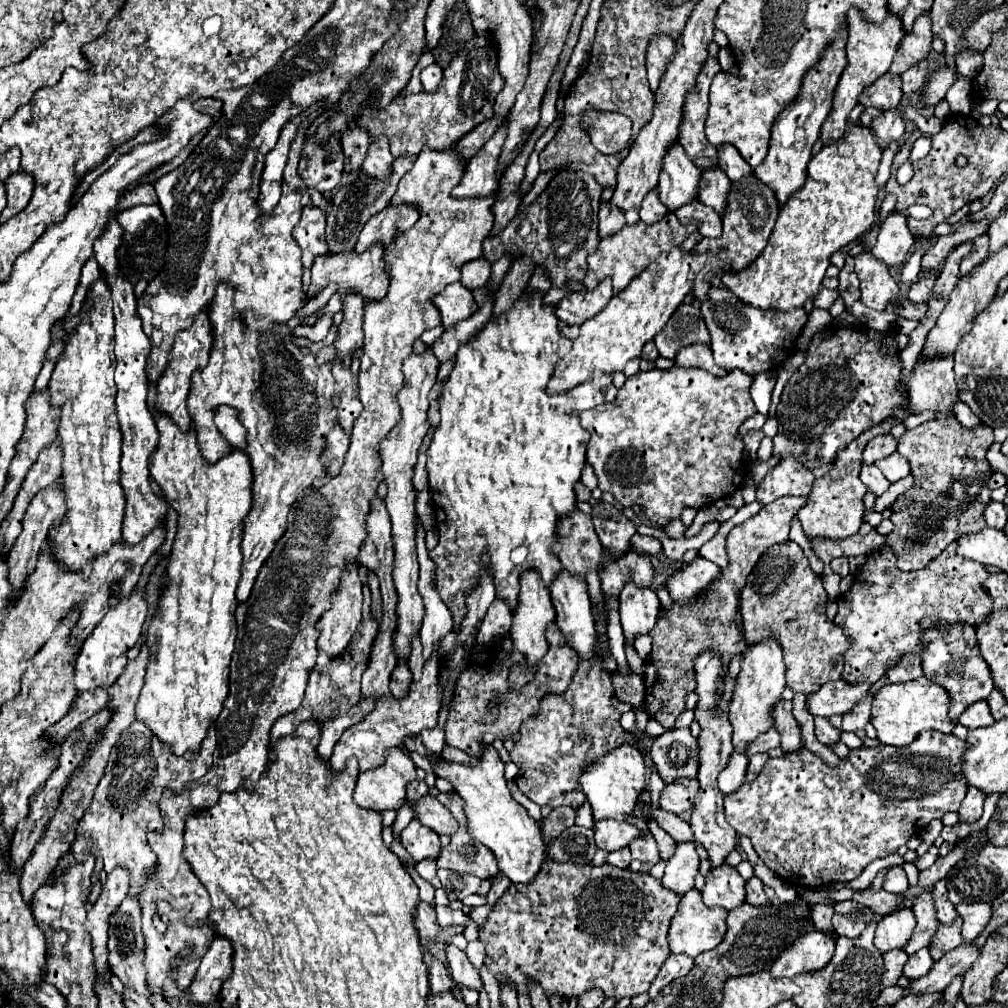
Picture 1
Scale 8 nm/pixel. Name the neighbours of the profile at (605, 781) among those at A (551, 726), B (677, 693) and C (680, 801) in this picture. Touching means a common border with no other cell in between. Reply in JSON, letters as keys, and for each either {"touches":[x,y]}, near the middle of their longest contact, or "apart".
{"A":{"touches":[599,760]},"B":"apart","C":"apart"}

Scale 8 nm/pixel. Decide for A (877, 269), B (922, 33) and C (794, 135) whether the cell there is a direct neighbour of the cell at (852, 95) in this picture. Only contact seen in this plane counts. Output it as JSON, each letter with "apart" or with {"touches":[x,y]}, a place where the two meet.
{"A":"apart","B":{"touches":[897,51]},"C":{"touches":[836,85]}}

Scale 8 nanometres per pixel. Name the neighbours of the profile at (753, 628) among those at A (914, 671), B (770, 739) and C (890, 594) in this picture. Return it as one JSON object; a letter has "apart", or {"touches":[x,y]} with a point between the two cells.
{"A":"apart","B":"apart","C":{"touches":[850,644]}}

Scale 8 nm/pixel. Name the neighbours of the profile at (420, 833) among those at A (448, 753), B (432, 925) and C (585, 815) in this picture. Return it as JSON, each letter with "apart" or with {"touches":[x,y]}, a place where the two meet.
{"A":"apart","B":"apart","C":"apart"}

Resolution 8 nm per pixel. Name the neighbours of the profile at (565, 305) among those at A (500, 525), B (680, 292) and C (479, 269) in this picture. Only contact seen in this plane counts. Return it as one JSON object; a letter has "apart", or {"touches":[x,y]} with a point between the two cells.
{"A":{"touches":[555,314]},"B":{"touches":[596,313]},"C":"apart"}

